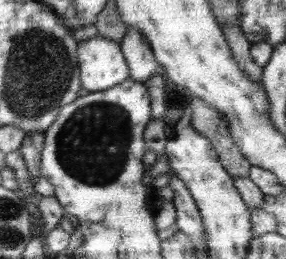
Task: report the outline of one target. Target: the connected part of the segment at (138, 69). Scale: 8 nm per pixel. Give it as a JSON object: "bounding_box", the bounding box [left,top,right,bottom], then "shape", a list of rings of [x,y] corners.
{"bounding_box":[119,26,158,83],"shape":[[[128,26],[124,39],[119,42],[121,52],[129,68],[130,78],[145,83],[158,71],[150,43],[138,27]]]}

